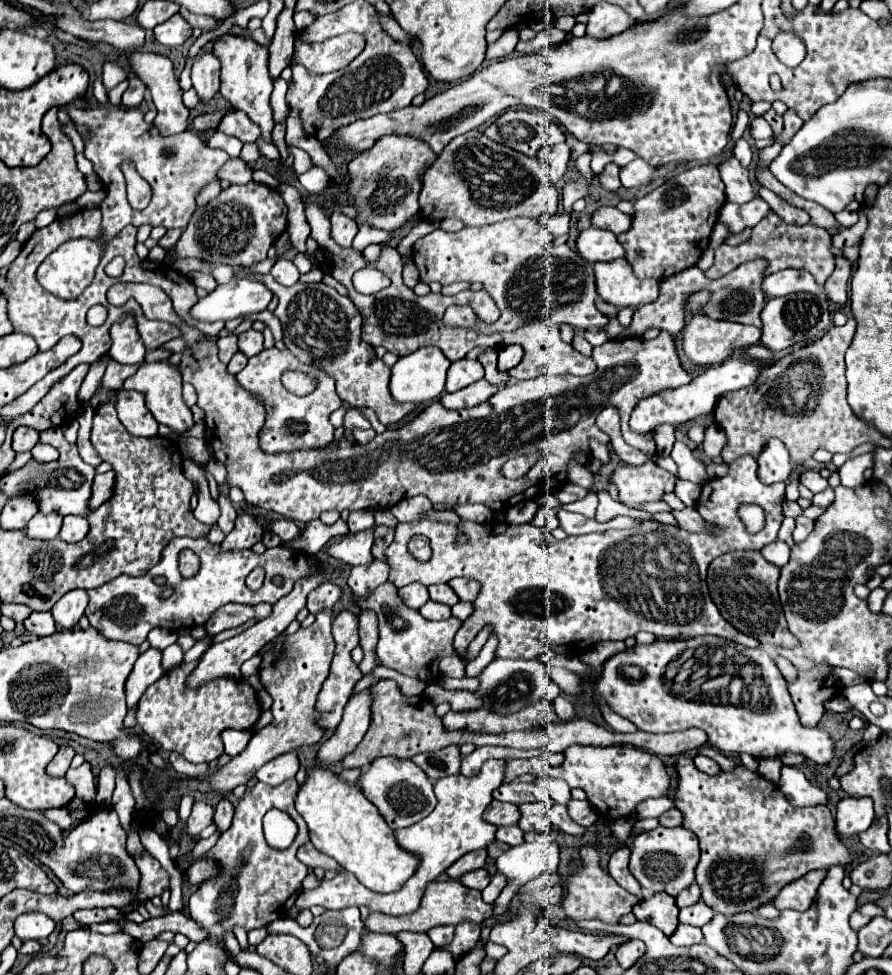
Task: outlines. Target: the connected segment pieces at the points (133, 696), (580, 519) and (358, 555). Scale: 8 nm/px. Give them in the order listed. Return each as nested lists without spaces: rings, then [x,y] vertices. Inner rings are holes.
[[[150,648],[144,654],[138,656],[134,670],[126,682],[126,700],[128,700],[128,708],[132,708],[140,696],[144,694],[144,690],[154,684],[156,680],[160,680],[164,676],[162,670],[162,650]]]
[[[564,508],[558,510],[558,520],[560,520],[560,528],[568,534],[568,536],[576,536],[576,534],[590,534],[590,532],[602,532],[600,530],[600,522],[590,520],[582,514],[574,514],[574,512],[566,512]]]
[[[374,528],[346,534],[340,540],[332,542],[328,548],[324,548],[324,554],[350,566],[358,566],[372,562],[372,542],[374,542]]]

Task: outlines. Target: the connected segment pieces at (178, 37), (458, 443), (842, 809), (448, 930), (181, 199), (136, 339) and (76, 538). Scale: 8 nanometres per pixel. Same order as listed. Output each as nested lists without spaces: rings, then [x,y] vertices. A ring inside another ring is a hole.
[[[176,14],[164,24],[156,26],[154,34],[156,34],[156,40],[164,46],[182,46],[192,36],[192,26],[180,14]]]
[[[114,284],[108,290],[108,302],[114,306],[124,306],[126,300],[134,298],[140,306],[144,316],[150,316],[152,320],[164,320],[164,322],[174,322],[184,330],[184,340],[190,344],[188,350],[184,350],[182,362],[180,362],[180,372],[184,376],[184,382],[190,382],[196,388],[198,394],[198,408],[204,410],[206,418],[206,440],[212,446],[214,458],[220,460],[226,466],[226,486],[240,488],[246,496],[246,502],[270,512],[276,512],[284,518],[296,520],[296,522],[310,522],[318,518],[326,510],[360,510],[360,508],[392,508],[398,504],[402,498],[418,496],[424,494],[428,496],[434,504],[436,502],[448,502],[448,504],[486,504],[494,512],[506,512],[514,504],[522,502],[524,498],[532,498],[540,492],[544,482],[554,480],[562,484],[562,476],[566,482],[566,472],[568,464],[572,458],[580,462],[582,466],[588,464],[590,460],[590,438],[596,438],[600,444],[608,444],[608,436],[596,426],[596,416],[598,412],[614,404],[620,410],[621,426],[623,426],[623,438],[634,448],[646,452],[654,462],[656,462],[656,444],[650,436],[632,432],[628,422],[632,408],[642,398],[648,398],[656,392],[668,390],[668,388],[678,388],[684,386],[692,380],[692,376],[682,368],[678,352],[676,352],[676,342],[670,332],[660,332],[654,340],[644,340],[644,338],[620,338],[620,340],[608,340],[606,344],[594,347],[592,350],[592,359],[601,359],[602,364],[598,364],[598,370],[590,376],[552,376],[544,374],[532,380],[522,380],[516,384],[510,384],[506,388],[500,388],[496,396],[486,400],[484,404],[478,404],[474,408],[466,410],[446,410],[438,402],[432,402],[420,416],[416,416],[410,424],[398,428],[398,430],[386,430],[382,434],[376,434],[372,442],[366,446],[346,440],[334,440],[326,448],[306,448],[306,450],[296,450],[296,452],[282,452],[282,454],[266,454],[258,448],[258,432],[264,426],[266,418],[266,408],[264,404],[248,390],[240,388],[236,376],[228,374],[226,366],[218,360],[218,348],[216,348],[216,338],[204,340],[202,332],[196,328],[190,328],[184,324],[174,308],[172,300],[168,294],[156,286],[148,284]],[[542,452],[542,460],[532,466],[532,470],[520,478],[520,480],[508,480],[500,474],[500,468],[504,462],[508,462],[514,456],[522,454],[534,454]],[[308,472],[318,472],[316,480],[312,478],[312,494],[308,492]]]
[[[846,796],[836,806],[836,832],[842,838],[860,834],[862,830],[870,828],[874,818],[876,814],[874,814],[874,804],[870,798]]]
[[[436,926],[436,928],[428,930],[428,936],[436,948],[446,946],[454,936],[454,926]]]
[[[68,104],[66,114],[74,122],[76,130],[86,136],[84,156],[94,164],[94,172],[104,182],[106,198],[100,204],[104,240],[110,240],[128,224],[184,228],[196,210],[196,194],[218,178],[218,168],[230,158],[224,150],[214,150],[204,144],[194,130],[162,136],[154,124],[144,122],[144,114],[136,108],[124,110],[120,106],[106,104],[84,110],[80,104]],[[166,148],[174,150],[174,154],[168,158],[162,154]],[[126,158],[136,162],[138,174],[152,186],[152,200],[144,210],[134,210],[126,200],[126,180],[120,170]]]
[[[126,318],[124,322],[118,322],[112,326],[110,330],[112,334],[112,348],[110,348],[110,356],[120,362],[120,364],[144,364],[146,360],[146,348],[142,338],[138,336],[136,330],[136,322],[134,318]]]
[[[64,516],[64,524],[60,530],[60,538],[64,542],[80,542],[88,534],[90,524],[82,516]]]

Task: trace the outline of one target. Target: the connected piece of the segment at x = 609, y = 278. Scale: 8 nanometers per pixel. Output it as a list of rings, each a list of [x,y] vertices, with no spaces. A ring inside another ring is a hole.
[[[626,260],[596,262],[596,288],[602,300],[616,308],[644,306],[658,298],[658,280],[638,280]]]

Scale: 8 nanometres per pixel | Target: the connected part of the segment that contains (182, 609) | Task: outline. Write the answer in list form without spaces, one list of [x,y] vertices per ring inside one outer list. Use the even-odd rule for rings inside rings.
[[[174,538],[170,544],[164,548],[164,554],[160,562],[144,576],[132,578],[132,576],[118,576],[112,582],[106,582],[100,588],[88,590],[90,602],[86,608],[86,616],[90,624],[100,630],[108,640],[120,640],[120,642],[130,642],[134,646],[142,644],[152,628],[168,628],[168,630],[182,630],[182,628],[192,628],[194,624],[200,626],[204,624],[218,608],[222,608],[228,602],[234,604],[248,604],[256,606],[260,602],[276,604],[282,596],[290,594],[292,586],[300,578],[314,576],[318,570],[320,562],[314,562],[306,554],[300,554],[292,548],[268,548],[264,554],[256,554],[254,550],[240,550],[240,552],[224,552],[220,550],[218,544],[208,542],[206,538]],[[190,548],[196,552],[202,560],[202,568],[192,580],[184,580],[178,572],[178,554]],[[262,566],[266,570],[266,580],[260,590],[250,590],[246,586],[246,576],[256,568]],[[280,574],[284,578],[284,586],[272,584],[272,576]],[[176,586],[176,592],[162,600],[160,594],[164,588]]]

